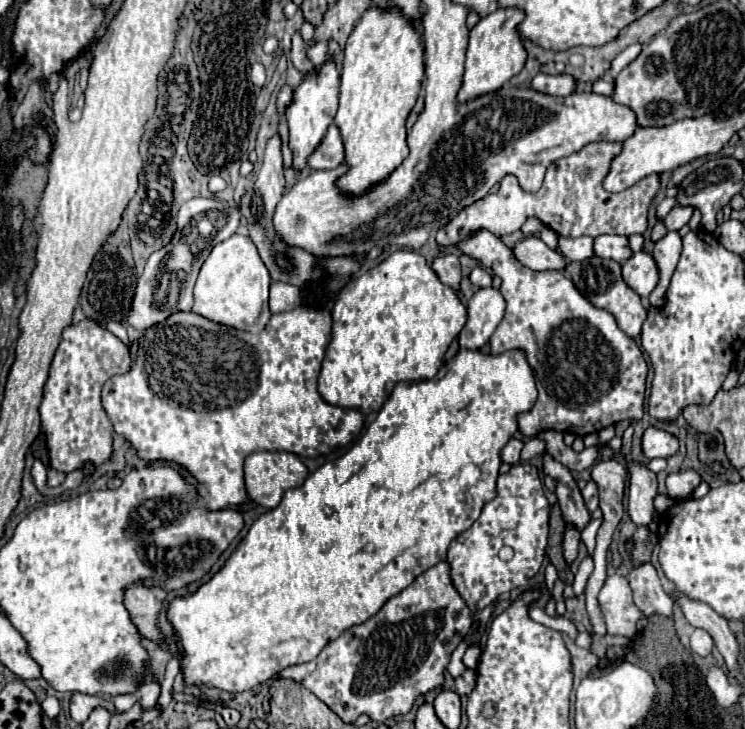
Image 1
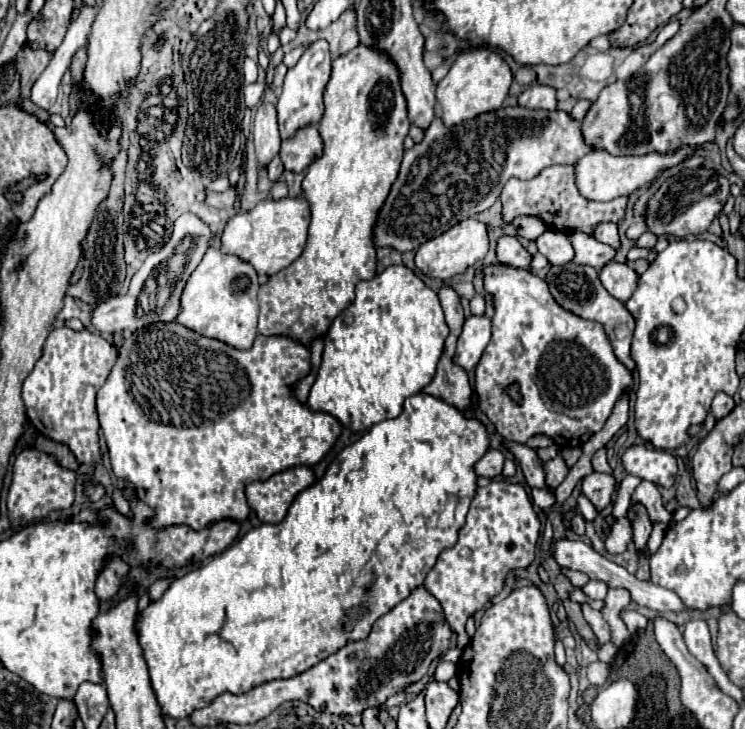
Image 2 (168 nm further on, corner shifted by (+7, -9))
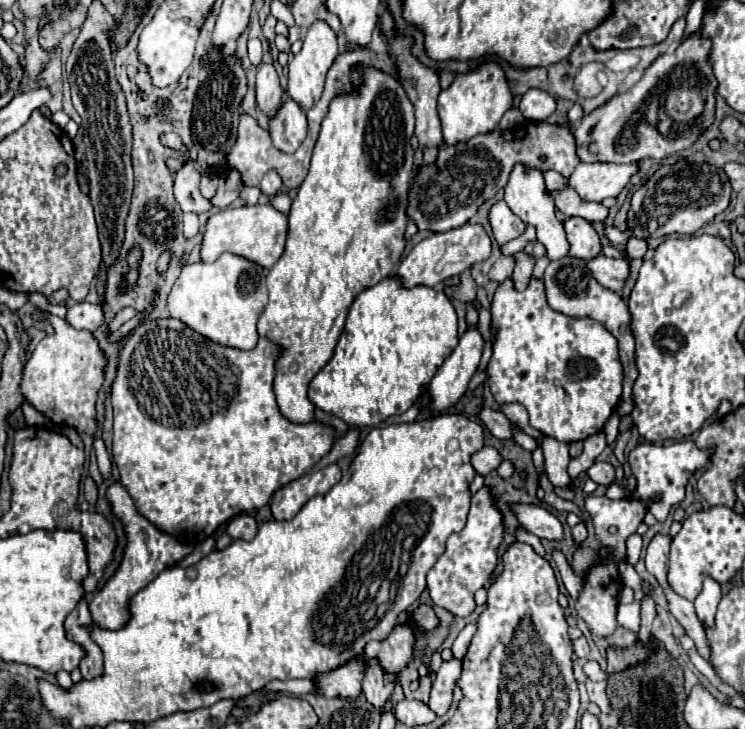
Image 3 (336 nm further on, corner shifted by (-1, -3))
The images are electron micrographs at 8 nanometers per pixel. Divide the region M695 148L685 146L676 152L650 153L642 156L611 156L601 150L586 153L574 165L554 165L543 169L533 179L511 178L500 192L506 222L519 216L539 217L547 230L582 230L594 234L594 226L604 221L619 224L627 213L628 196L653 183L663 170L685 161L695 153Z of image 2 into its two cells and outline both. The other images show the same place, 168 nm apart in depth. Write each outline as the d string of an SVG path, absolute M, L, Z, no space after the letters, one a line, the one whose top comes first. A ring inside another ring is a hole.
M685 146L676 152L650 153L642 156L611 156L601 150L586 153L574 164L575 180L578 192L590 201L607 202L621 196L629 196L636 190L641 190L653 183L663 170L685 161L695 153L695 148Z
M554 165L543 169L533 179L523 180L511 178L500 192L503 214L506 222L513 222L519 216L539 217L544 221L547 230L572 231L582 230L594 234L594 226L604 221L619 224L627 213L627 196L617 197L612 201L590 201L578 192L574 165Z

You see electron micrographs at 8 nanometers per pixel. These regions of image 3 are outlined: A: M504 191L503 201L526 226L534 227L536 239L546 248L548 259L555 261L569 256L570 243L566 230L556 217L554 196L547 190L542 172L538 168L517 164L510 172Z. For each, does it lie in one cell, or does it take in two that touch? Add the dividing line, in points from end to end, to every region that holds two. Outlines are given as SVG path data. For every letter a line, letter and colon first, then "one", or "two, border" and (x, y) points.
A: one

